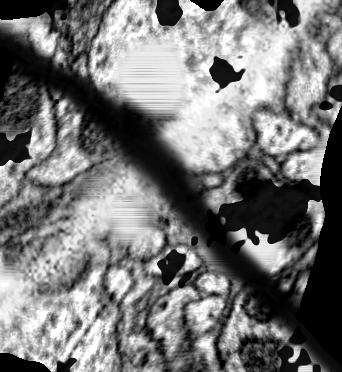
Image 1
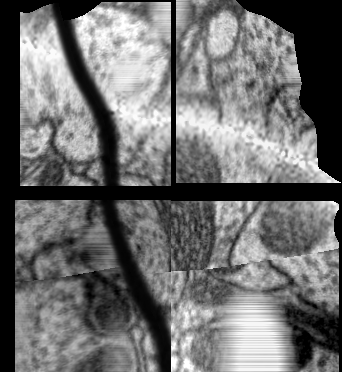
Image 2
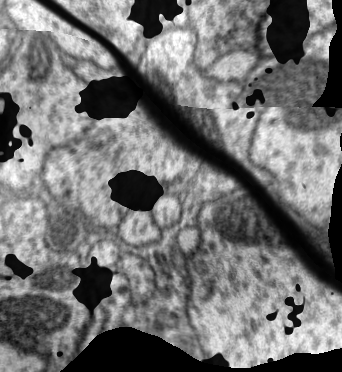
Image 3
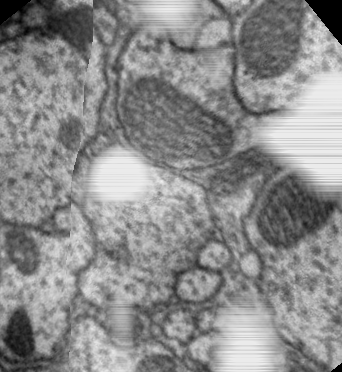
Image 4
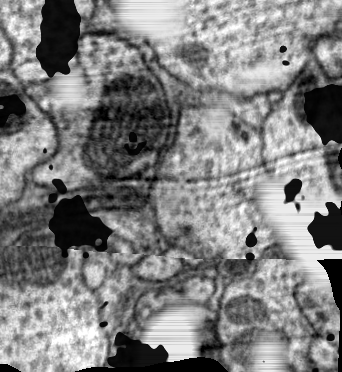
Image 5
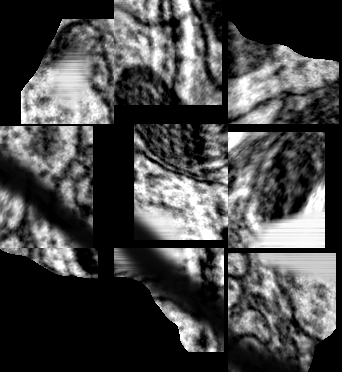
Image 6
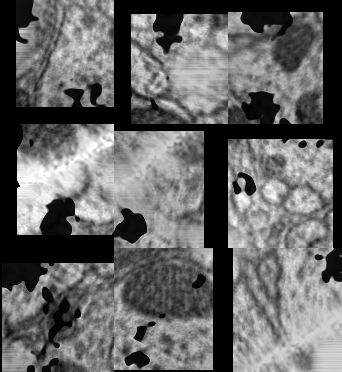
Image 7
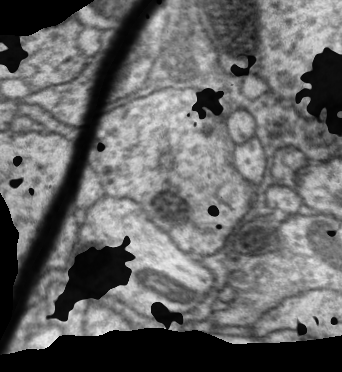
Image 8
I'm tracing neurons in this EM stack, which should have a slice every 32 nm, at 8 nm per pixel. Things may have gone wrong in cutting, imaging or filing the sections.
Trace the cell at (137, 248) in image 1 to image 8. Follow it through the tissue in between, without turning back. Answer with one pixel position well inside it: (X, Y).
(240, 125)

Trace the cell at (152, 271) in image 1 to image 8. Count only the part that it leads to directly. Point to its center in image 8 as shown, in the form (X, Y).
(249, 160)

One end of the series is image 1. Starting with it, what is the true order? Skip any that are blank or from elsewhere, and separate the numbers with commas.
1, 2, 3, 4, 5, 6, 7, 8

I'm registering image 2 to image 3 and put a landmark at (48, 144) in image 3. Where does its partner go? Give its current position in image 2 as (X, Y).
(43, 239)

